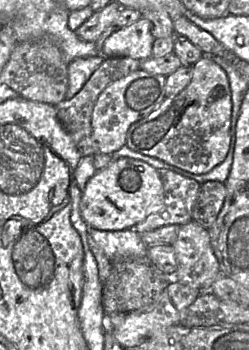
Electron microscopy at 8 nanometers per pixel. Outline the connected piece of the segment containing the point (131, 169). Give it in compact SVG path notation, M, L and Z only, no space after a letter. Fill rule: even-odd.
M120 158L99 170L89 179L80 201L83 220L91 228L105 231L134 229L164 204L164 189L160 171L145 162Z

